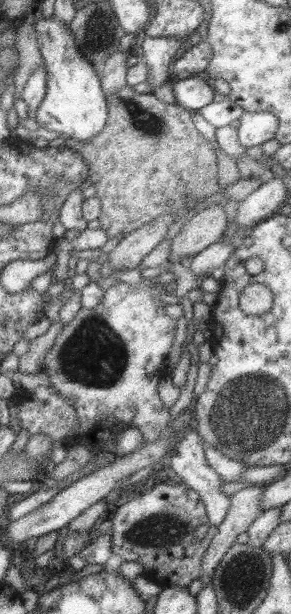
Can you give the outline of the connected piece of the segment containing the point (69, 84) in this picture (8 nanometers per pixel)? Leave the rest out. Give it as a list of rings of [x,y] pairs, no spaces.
[[[53,16],[38,19],[35,34],[47,81],[45,97],[38,104],[34,121],[40,128],[57,132],[64,139],[84,142],[94,138],[107,121],[106,97],[99,83],[99,71],[94,71],[95,67],[77,51],[68,23],[64,25]]]

